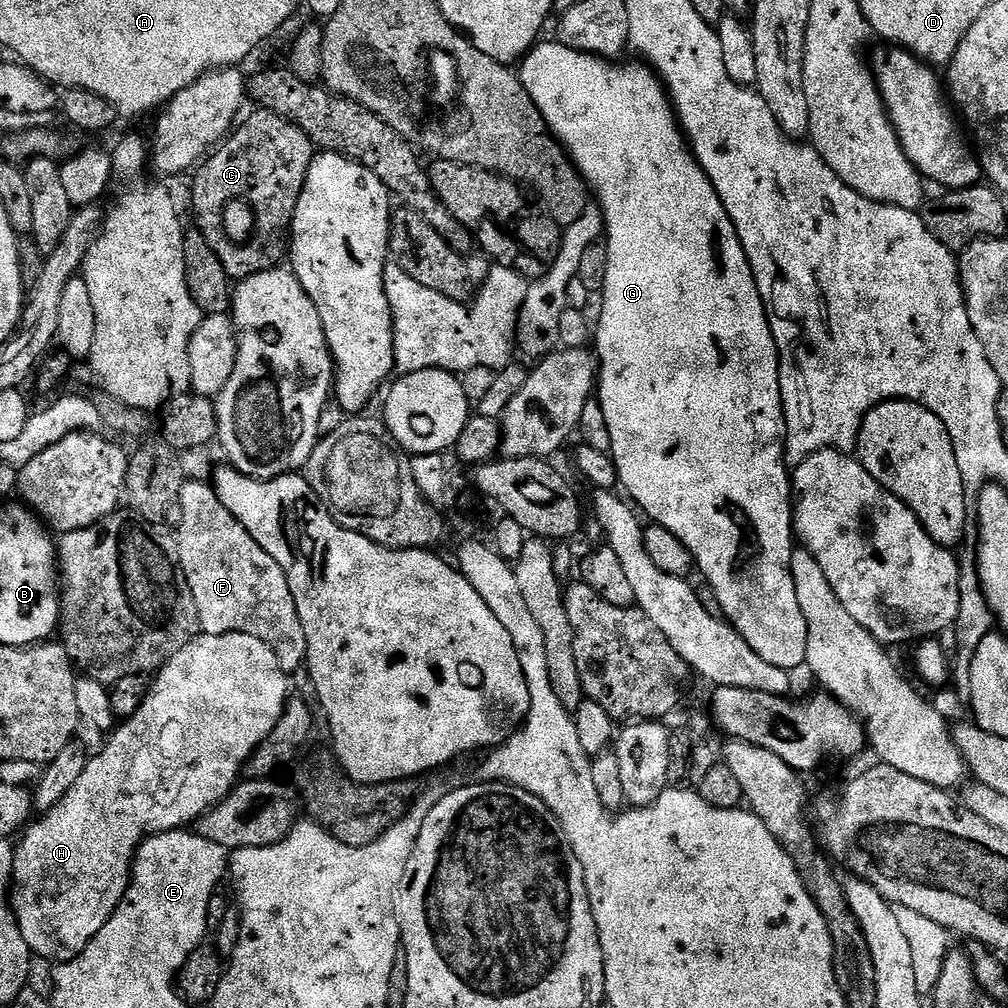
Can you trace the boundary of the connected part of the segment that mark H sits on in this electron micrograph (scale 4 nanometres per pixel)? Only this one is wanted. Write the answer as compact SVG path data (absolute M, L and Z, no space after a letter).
M237 632L221 636L199 635L182 650L178 650L178 654L174 654L174 658L170 658L167 664L155 673L142 706L138 706L135 714L130 719L123 721L107 737L108 745L97 756L95 753L89 759L82 778L78 778L78 782L74 782L74 786L70 786L68 793L52 809L39 817L40 821L37 819L35 822L29 823L19 837L20 844L18 840L15 845L16 857L12 871L12 909L16 915L18 926L22 930L22 938L26 938L26 946L30 946L33 957L40 959L41 956L44 960L64 964L67 960L72 960L78 954L82 954L82 950L86 950L86 946L90 946L90 942L96 937L98 930L102 930L102 926L106 926L106 922L110 922L114 910L118 910L128 885L132 882L132 862L136 850L144 843L146 837L149 834L171 832L191 825L199 820L208 809L214 807L218 802L222 802L231 794L241 779L242 769L247 765L252 751L271 734L274 726L278 726L284 713L284 706L290 699L288 680L289 677L282 670L274 650L270 650L270 646L266 646L266 642L262 642L250 634L238 634Z

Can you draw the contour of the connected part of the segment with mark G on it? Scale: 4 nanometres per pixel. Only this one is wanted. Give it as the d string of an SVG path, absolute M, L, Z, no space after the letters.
M545 42L537 43L528 51L528 55L519 61L518 75L522 86L526 90L526 94L530 94L534 106L538 106L542 118L548 124L548 131L563 144L564 151L568 153L572 163L575 164L581 176L584 177L584 182L588 185L591 195L595 197L595 199L596 196L600 199L598 208L603 215L606 229L608 269L606 270L606 282L604 283L602 293L604 305L600 308L600 321L598 321L597 324L595 321L594 324L594 352L598 357L598 399L602 406L602 414L606 414L606 426L610 426L610 442L612 443L610 455L613 463L616 464L619 483L622 485L622 488L625 488L623 491L634 501L635 507L639 509L645 517L647 517L646 515L649 516L647 519L651 521L651 523L661 524L663 528L670 530L670 534L674 534L674 538L678 538L678 542L682 542L682 546L686 546L686 550L690 550L695 567L698 569L698 572L704 575L701 577L713 587L719 602L722 604L723 615L726 617L727 623L735 628L736 633L766 662L770 662L779 668L795 670L799 664L801 667L801 665L807 661L808 631L806 630L806 618L802 618L802 606L798 606L798 594L794 594L794 574L792 573L792 553L794 551L794 493L790 479L790 468L789 465L784 463L784 441L788 435L788 427L786 426L786 418L784 417L784 403L782 402L782 390L780 389L780 351L772 337L768 315L764 309L764 303L760 297L756 279L752 277L750 262L742 250L742 244L734 230L734 224L730 222L730 218L722 206L722 200L718 198L718 194L714 190L710 178L704 173L702 166L686 147L686 137L684 133L680 131L680 126L676 119L676 110L672 107L671 100L668 99L667 91L660 77L652 71L651 67L644 62L636 62L640 64L616 64L620 62L613 62L611 59L603 56L590 56L587 52L578 52L559 42L553 42L553 44L544 43Z

